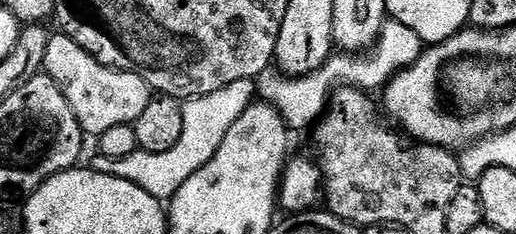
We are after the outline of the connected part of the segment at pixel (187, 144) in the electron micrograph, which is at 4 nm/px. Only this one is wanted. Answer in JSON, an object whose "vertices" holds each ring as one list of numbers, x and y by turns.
{"vertices":[[393,19,387,20,369,52,369,59,366,55,338,53,314,73,295,77,285,76,279,68,270,66,254,82,250,79,234,81,218,89,218,93,183,100,182,137,178,145,170,149,170,153,146,153,139,150,130,153,130,157,121,159,111,159,96,153,93,154,92,163,90,162,91,170,122,177,146,189,146,193,150,193,155,199,171,201,178,189,182,189,182,185,186,185,186,181,190,181,190,177,194,177,194,173,198,173,198,169,202,169,202,165,206,165,214,157,214,153,218,153,218,145,222,145,222,137,230,133,230,125,234,125,234,121,238,121,238,117,242,117,242,113,246,113,246,109,254,102,255,95,252,94,256,89,259,93,257,96,263,102,276,107,289,130,296,132,308,126,311,128,319,120,327,108,334,87,354,86,360,90,379,90,397,72,412,67,423,50,423,40,409,26]]}

